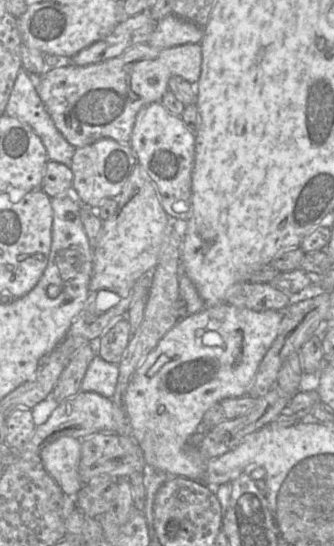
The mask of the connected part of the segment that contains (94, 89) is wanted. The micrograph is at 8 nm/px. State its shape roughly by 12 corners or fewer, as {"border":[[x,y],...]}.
{"border":[[136,44],[36,77],[76,149],[129,144],[172,76],[200,79],[202,46]]}

